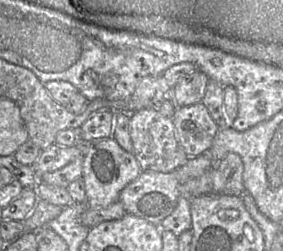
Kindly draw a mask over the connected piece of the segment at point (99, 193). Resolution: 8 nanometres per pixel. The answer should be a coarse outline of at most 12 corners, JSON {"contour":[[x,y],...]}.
{"contour":[[113,137],[85,144],[87,208],[119,201],[141,172]]}

